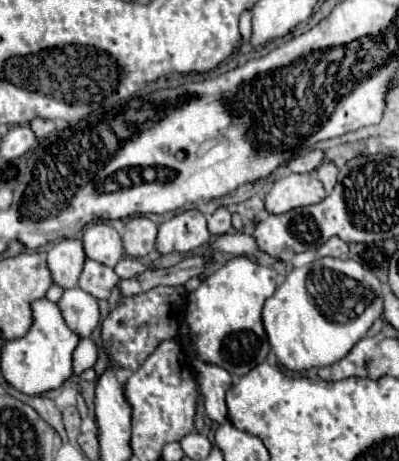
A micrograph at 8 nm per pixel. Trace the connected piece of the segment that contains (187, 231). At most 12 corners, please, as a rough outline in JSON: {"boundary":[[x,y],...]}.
{"boundary":[[197,209],[161,223],[157,251],[187,253],[209,241]]}

